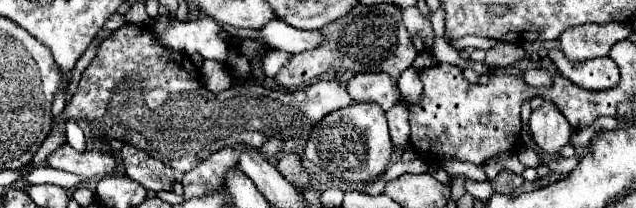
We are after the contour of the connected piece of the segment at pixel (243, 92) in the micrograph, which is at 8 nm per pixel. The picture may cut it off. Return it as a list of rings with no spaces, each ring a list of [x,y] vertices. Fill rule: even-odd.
[[[126,23],[100,43],[96,57],[82,73],[76,95],[64,107],[62,119],[68,121],[70,117],[72,119],[80,117],[84,121],[100,123],[104,135],[134,145],[140,151],[146,151],[150,157],[170,165],[172,169],[186,173],[194,169],[198,163],[202,163],[202,159],[208,159],[212,153],[224,147],[234,147],[234,145],[260,147],[260,143],[264,143],[268,137],[282,137],[282,139],[306,137],[312,131],[314,123],[318,123],[318,119],[322,119],[324,115],[340,107],[348,107],[352,103],[354,101],[348,95],[346,87],[340,87],[334,81],[318,81],[296,93],[268,89],[260,83],[242,81],[214,95],[206,91],[206,85],[198,77],[198,67],[192,63],[192,59],[186,53],[162,45],[148,25]]]

